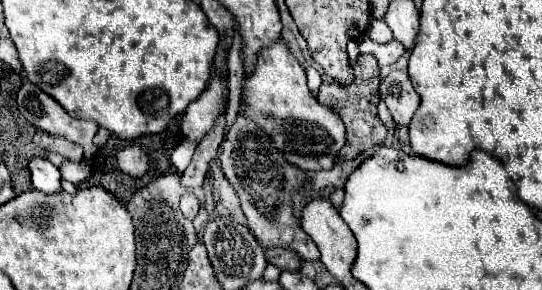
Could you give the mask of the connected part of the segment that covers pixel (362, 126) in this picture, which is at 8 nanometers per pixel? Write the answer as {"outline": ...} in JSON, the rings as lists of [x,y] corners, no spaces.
{"outline":[[[360,53],[356,61],[350,61],[350,65],[352,65],[352,71],[354,71],[354,81],[350,85],[340,85],[336,81],[330,81],[330,83],[324,83],[320,87],[320,93],[318,93],[318,101],[324,103],[324,105],[336,107],[340,111],[340,115],[342,115],[344,125],[346,125],[348,143],[340,151],[340,157],[338,157],[340,161],[354,159],[356,155],[364,153],[366,149],[382,145],[386,135],[388,135],[388,129],[382,125],[382,121],[378,117],[378,111],[376,111],[378,101],[380,101],[380,95],[378,95],[380,67],[378,67],[376,57]]]}

